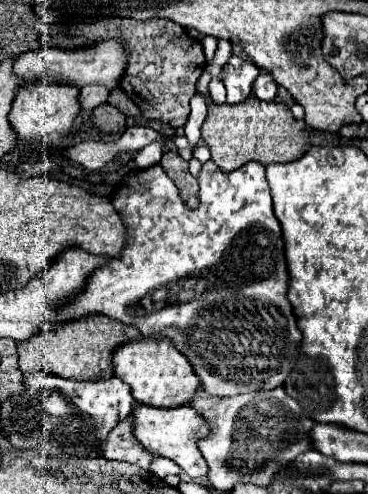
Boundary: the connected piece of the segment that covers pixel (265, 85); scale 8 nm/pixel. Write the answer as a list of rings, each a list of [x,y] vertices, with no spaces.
[[[262,71],[260,75],[258,75],[258,79],[254,81],[254,95],[258,97],[258,99],[262,99],[262,101],[274,101],[274,97],[276,97],[276,93],[278,93],[278,89],[276,89],[276,83],[274,83],[274,79],[270,77],[270,73],[266,73],[266,71]]]

